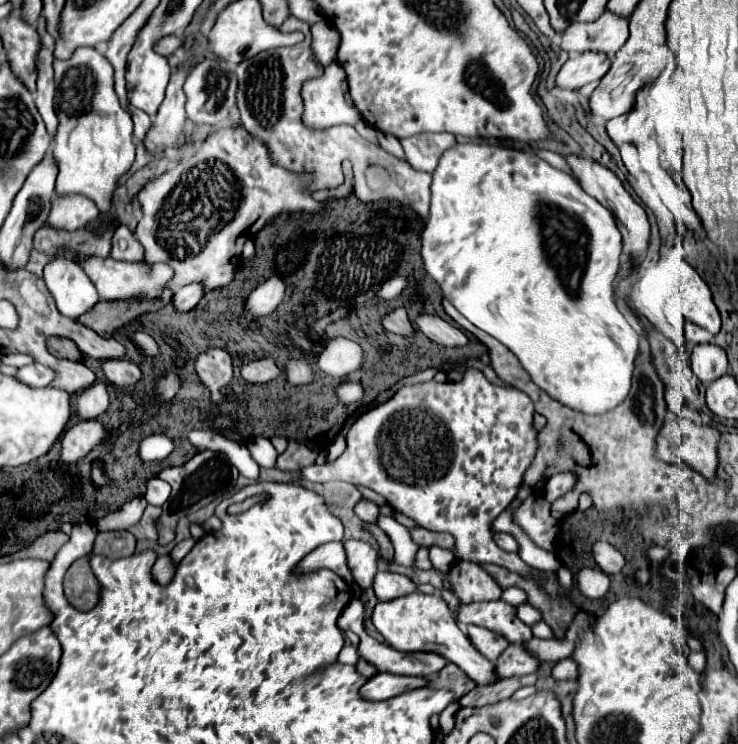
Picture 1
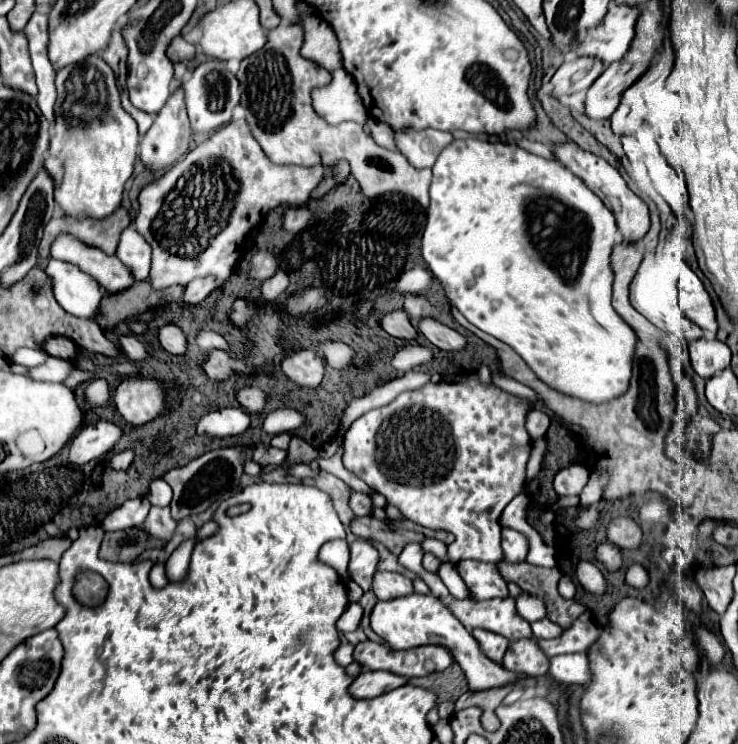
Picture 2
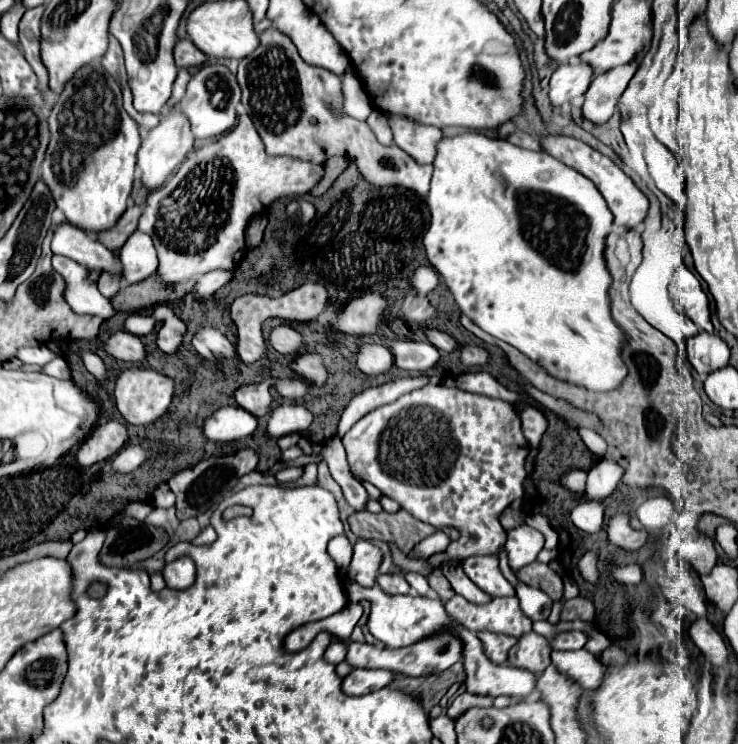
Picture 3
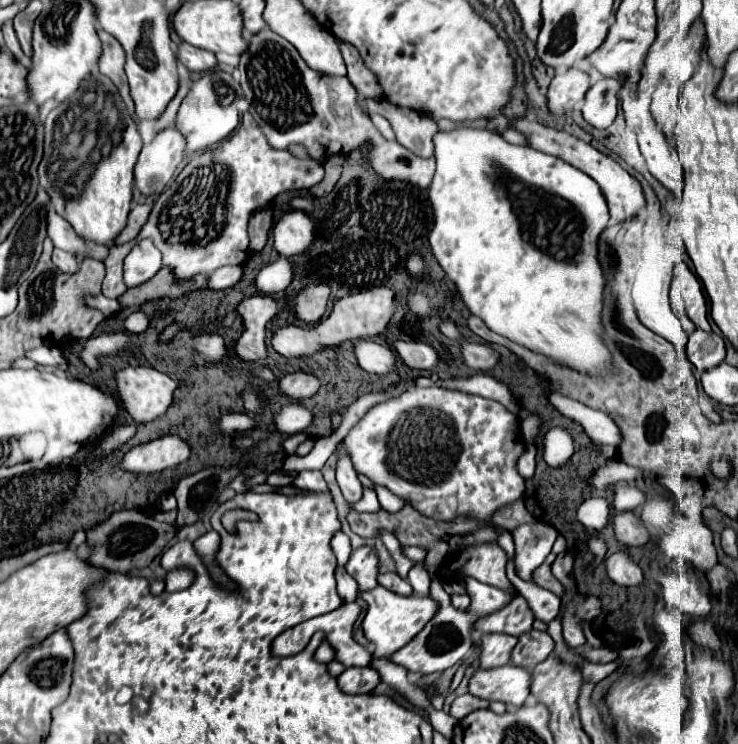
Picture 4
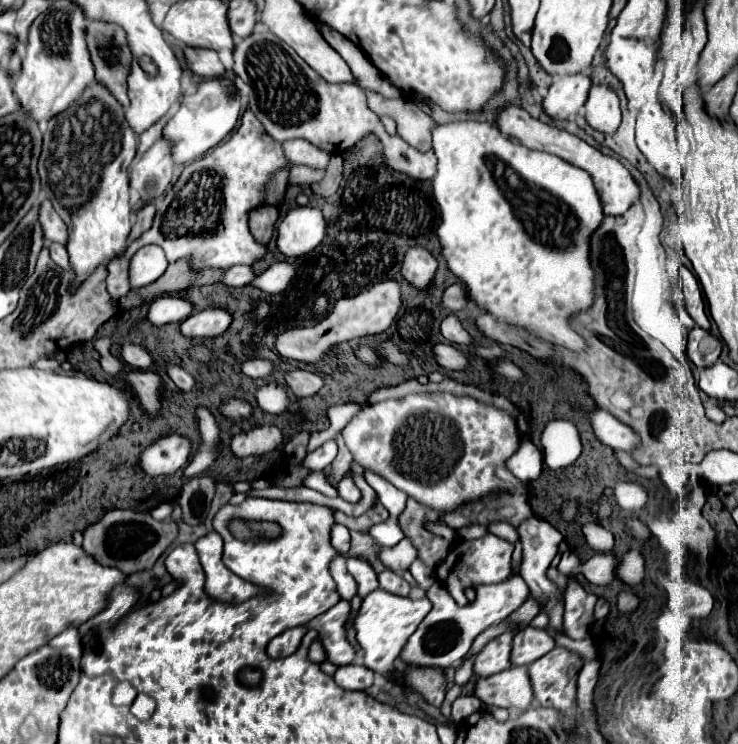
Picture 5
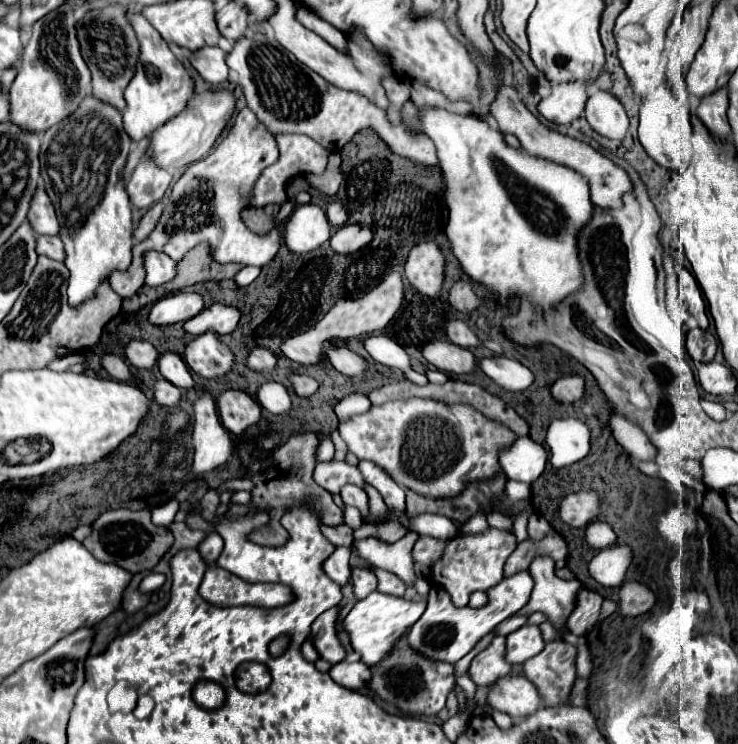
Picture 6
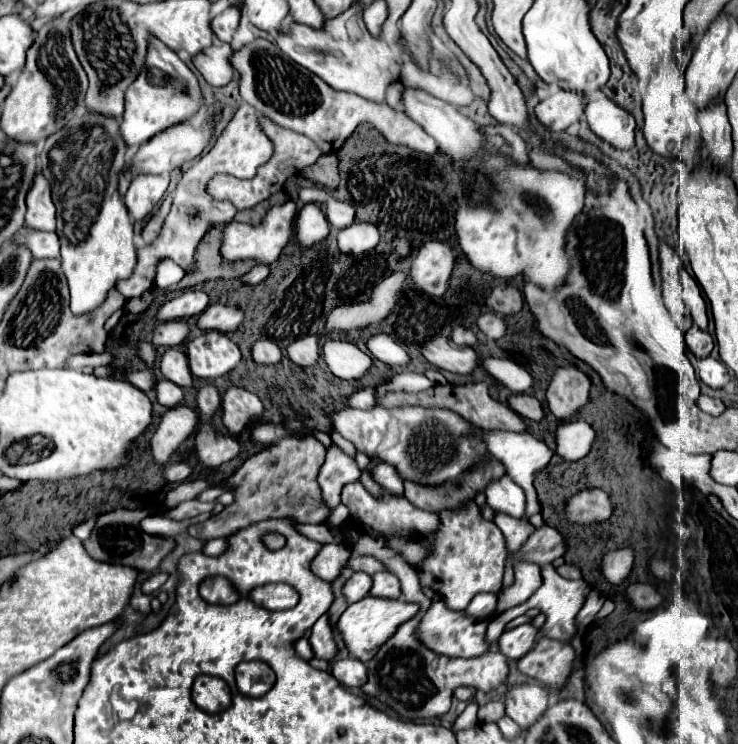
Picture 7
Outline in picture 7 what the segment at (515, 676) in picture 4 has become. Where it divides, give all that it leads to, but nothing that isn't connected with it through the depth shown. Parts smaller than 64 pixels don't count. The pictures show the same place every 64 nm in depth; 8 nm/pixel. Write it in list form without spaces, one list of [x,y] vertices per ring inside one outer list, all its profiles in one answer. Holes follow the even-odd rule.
[[[536,684],[514,686],[506,694],[506,714],[522,728],[530,728],[550,706],[550,692]]]

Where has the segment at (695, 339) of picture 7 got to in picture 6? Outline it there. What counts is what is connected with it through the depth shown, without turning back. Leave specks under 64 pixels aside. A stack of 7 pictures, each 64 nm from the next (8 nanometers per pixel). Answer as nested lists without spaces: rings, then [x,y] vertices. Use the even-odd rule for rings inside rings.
[[[692,328],[688,332],[688,354],[694,362],[710,362],[716,354],[718,340],[708,332],[700,328]]]

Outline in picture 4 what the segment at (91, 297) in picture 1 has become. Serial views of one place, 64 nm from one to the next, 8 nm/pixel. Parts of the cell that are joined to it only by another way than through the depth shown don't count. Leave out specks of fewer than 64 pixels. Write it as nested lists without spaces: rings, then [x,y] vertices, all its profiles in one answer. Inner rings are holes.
[[[54,248],[52,260],[54,260],[54,264],[56,264],[62,272],[66,272],[66,274],[76,272],[76,270],[78,270],[78,266],[80,266],[80,264],[78,264],[78,260],[76,260],[76,256],[72,256],[72,254],[64,252],[64,250],[58,250],[58,248]],[[96,296],[96,298],[88,298],[88,306],[102,310],[106,316],[114,316],[120,312],[120,304],[118,300],[110,300],[106,296]]]

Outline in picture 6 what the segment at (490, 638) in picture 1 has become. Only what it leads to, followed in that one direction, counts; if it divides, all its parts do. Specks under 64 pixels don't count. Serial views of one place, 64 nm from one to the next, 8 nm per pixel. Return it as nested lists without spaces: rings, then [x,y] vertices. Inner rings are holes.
[[[496,636],[492,644],[470,662],[468,676],[474,680],[476,686],[480,688],[492,686],[496,680],[510,674],[510,664],[504,658],[504,650],[506,650],[504,640],[506,640],[504,636]]]

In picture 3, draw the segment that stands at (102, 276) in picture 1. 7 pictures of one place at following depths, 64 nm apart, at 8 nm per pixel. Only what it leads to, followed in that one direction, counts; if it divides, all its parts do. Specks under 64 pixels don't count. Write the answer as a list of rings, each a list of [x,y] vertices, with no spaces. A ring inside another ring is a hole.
[[[60,222],[54,226],[52,252],[72,258],[78,264],[86,266],[88,270],[120,272],[120,262],[104,244],[100,244],[94,236],[74,226],[68,226],[66,222]]]

